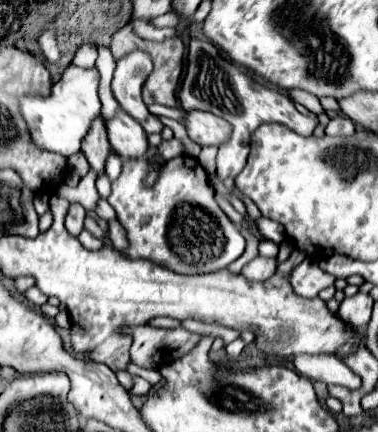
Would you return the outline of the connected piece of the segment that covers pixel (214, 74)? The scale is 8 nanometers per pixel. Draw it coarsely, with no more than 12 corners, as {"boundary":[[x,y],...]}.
{"boundary":[[206,38],[190,42],[184,110],[232,124],[218,176],[236,178],[260,124],[310,136],[316,118],[268,90]]}

